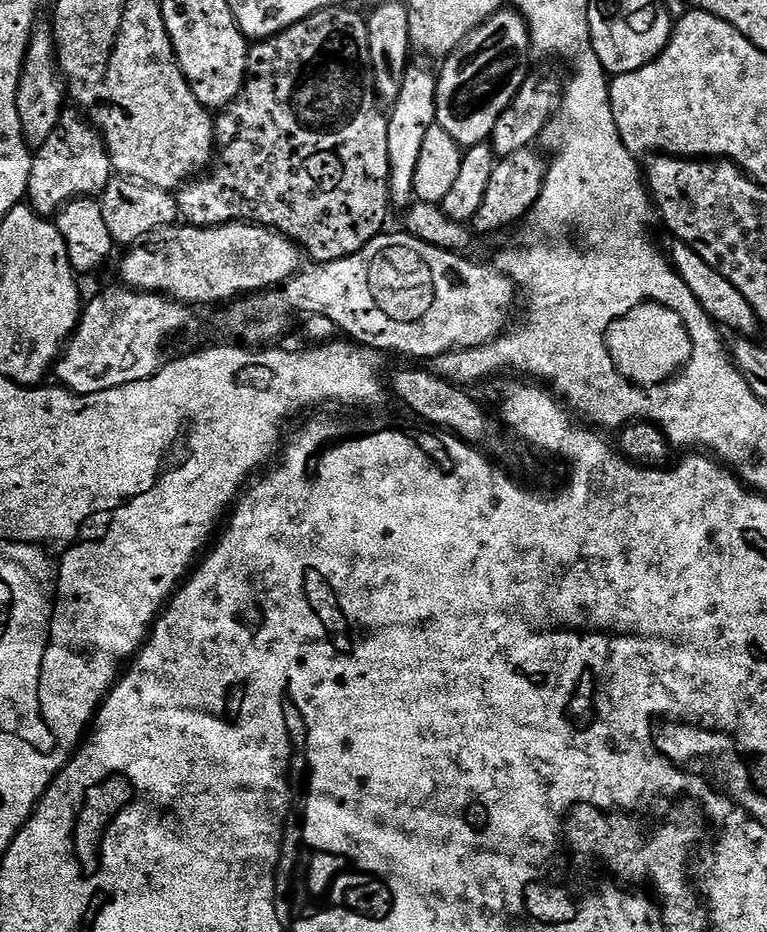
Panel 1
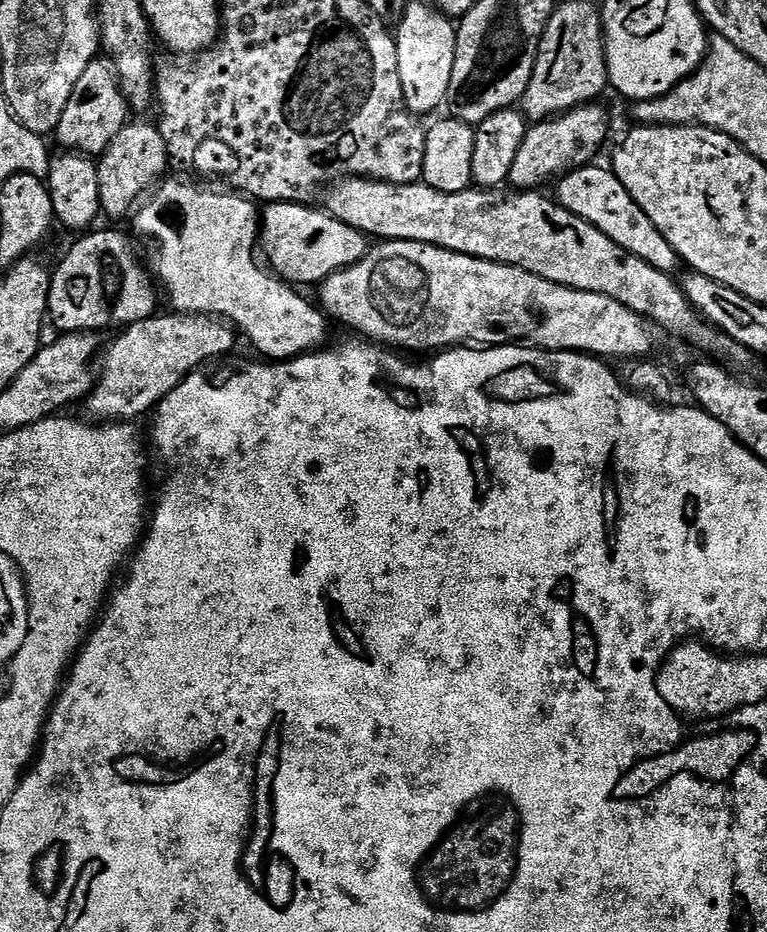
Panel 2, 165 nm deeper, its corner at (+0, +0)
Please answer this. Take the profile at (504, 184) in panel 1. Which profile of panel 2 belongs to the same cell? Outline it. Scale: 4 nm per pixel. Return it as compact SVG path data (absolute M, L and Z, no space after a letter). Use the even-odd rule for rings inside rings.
M599 103L581 104L572 111L557 115L540 123L533 123L528 129L514 166L510 166L508 184L516 190L540 190L543 184L555 181L561 176L591 165L608 140L608 112L599 108Z

